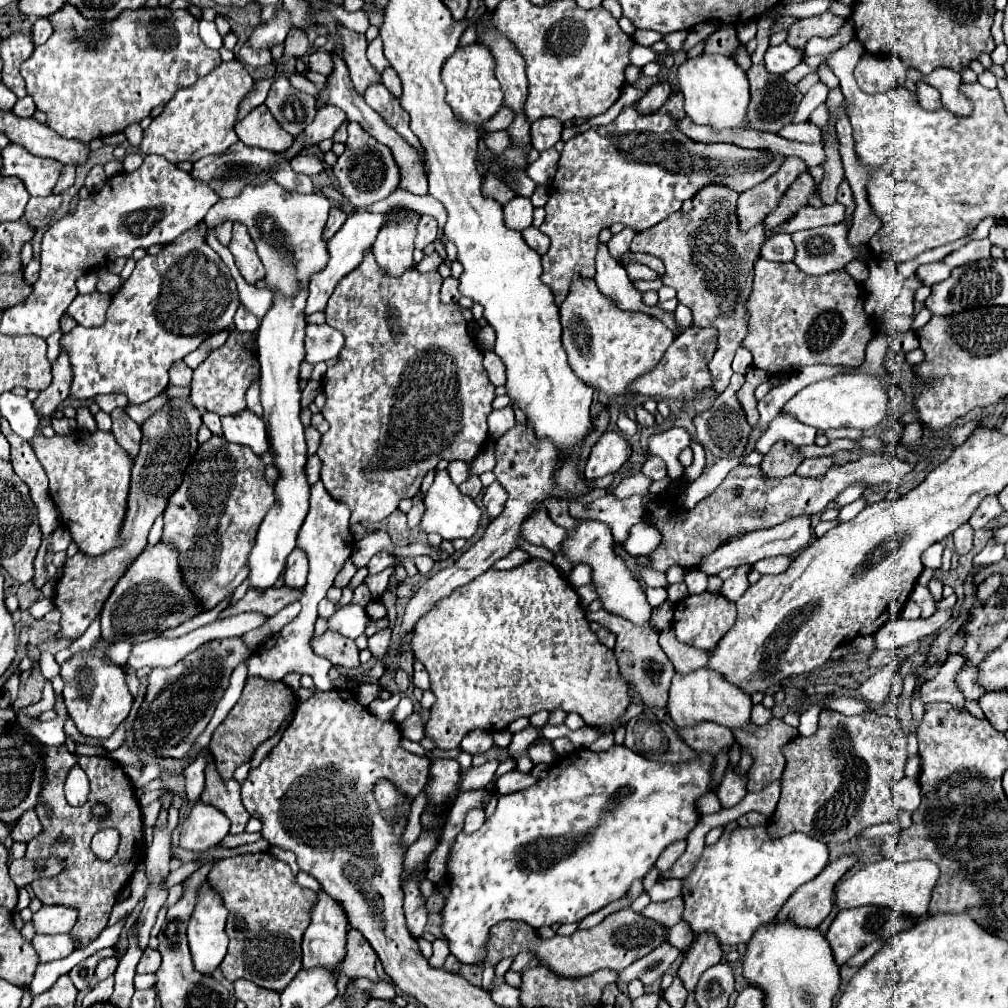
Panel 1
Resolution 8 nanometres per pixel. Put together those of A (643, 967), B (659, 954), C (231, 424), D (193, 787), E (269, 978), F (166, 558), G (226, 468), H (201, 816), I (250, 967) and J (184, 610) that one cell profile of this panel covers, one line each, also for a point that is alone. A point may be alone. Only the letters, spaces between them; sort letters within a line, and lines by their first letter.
A B
C
D
E I
F J
G
H

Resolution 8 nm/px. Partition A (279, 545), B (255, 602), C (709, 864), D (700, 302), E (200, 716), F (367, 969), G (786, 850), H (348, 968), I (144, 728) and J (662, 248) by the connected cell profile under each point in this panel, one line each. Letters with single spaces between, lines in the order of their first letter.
A
B
C G
D J
E I
F H

